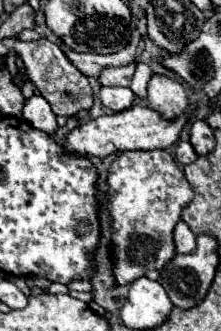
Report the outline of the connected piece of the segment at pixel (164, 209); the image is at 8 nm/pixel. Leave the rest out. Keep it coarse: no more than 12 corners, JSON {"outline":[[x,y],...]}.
{"outline":[[166,150],[110,166],[114,274],[128,284],[174,254],[194,198]]}

